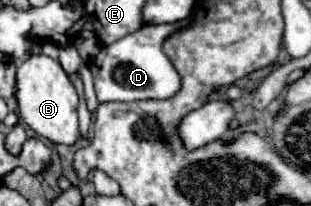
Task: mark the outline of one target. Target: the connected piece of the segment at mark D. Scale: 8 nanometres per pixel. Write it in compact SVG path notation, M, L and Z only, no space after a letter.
M188 19L172 25L142 25L124 39L102 45L102 49L88 59L88 69L94 77L98 101L140 101L140 99L168 99L180 89L180 75L162 51L162 41L176 29L188 25Z

